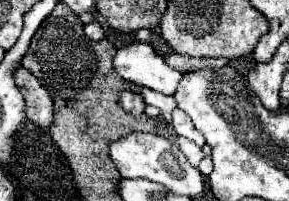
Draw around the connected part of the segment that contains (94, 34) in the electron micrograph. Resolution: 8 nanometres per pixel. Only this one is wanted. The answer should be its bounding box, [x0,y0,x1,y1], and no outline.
[84,22,104,42]

